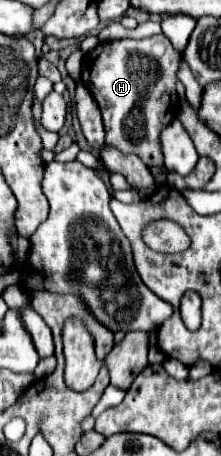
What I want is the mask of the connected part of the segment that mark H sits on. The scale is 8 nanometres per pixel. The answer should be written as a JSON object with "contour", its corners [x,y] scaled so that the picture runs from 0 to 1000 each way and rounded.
{"contour":[[[742,77],[679,86],[507,86],[380,121],[371,182],[434,217],[471,283],[480,322],[624,340],[670,366],[733,362],[724,287],[796,261],[796,156],[814,121]]]}

